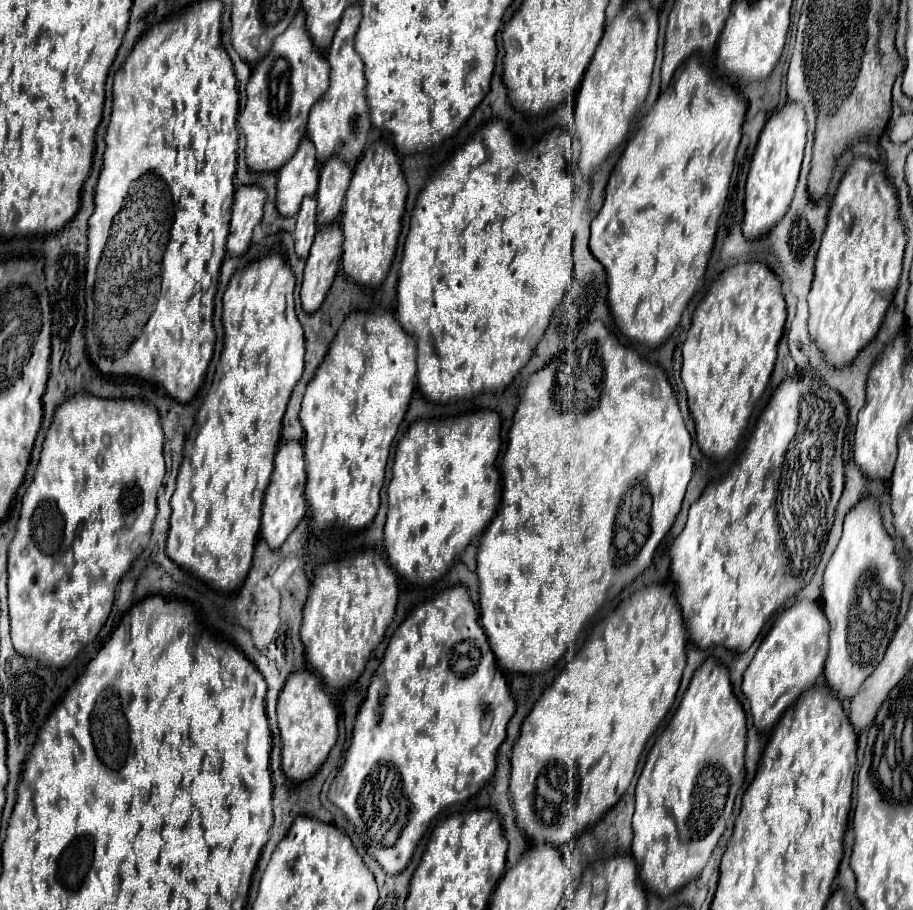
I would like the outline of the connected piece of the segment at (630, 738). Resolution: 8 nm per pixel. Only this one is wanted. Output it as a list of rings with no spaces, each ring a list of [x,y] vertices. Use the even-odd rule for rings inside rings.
[[[651,584],[623,600],[611,616],[595,624],[581,652],[565,665],[535,702],[511,754],[513,808],[517,826],[535,842],[569,846],[625,794],[649,736],[669,712],[685,668],[687,630],[671,584]]]

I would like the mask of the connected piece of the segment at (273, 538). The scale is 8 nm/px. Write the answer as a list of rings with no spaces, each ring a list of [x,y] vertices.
[[[283,442],[275,452],[275,470],[271,474],[271,484],[263,500],[263,518],[261,518],[261,536],[271,550],[279,550],[289,534],[297,528],[301,518],[307,512],[305,502],[305,458],[301,442]]]

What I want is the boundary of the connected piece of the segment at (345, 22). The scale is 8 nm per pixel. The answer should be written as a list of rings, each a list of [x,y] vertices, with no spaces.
[[[353,4],[343,12],[341,24],[339,24],[339,28],[335,32],[335,38],[333,38],[333,44],[327,52],[327,60],[331,64],[329,88],[323,94],[323,98],[319,98],[319,102],[315,102],[315,106],[311,108],[311,114],[309,114],[307,138],[311,138],[311,142],[315,144],[319,162],[325,162],[331,154],[339,152],[349,160],[351,166],[355,166],[355,162],[363,154],[367,134],[369,134],[369,128],[371,128],[369,106],[365,102],[363,62],[361,62],[359,54],[353,48],[353,36],[357,32],[359,20],[361,20],[359,4]]]

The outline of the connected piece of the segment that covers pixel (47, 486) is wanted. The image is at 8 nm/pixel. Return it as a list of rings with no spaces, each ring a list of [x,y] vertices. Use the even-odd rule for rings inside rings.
[[[75,392],[71,398],[67,398],[63,404],[59,404],[51,428],[45,436],[43,450],[39,464],[33,474],[33,482],[27,488],[23,500],[21,500],[21,514],[17,520],[17,530],[15,538],[9,546],[9,618],[11,618],[11,638],[15,644],[15,650],[23,656],[31,656],[39,660],[43,666],[53,666],[53,668],[65,668],[75,660],[75,656],[95,640],[99,634],[101,626],[105,624],[113,598],[115,598],[115,586],[119,584],[121,576],[131,568],[131,562],[141,554],[145,548],[149,534],[151,534],[151,524],[157,514],[155,506],[155,496],[157,488],[161,486],[165,476],[165,460],[163,460],[163,426],[161,426],[161,416],[153,404],[149,404],[143,398],[95,398],[85,392]],[[125,500],[139,500],[141,502],[141,512],[135,518],[131,526],[125,524],[125,510],[129,506],[123,506]]]

